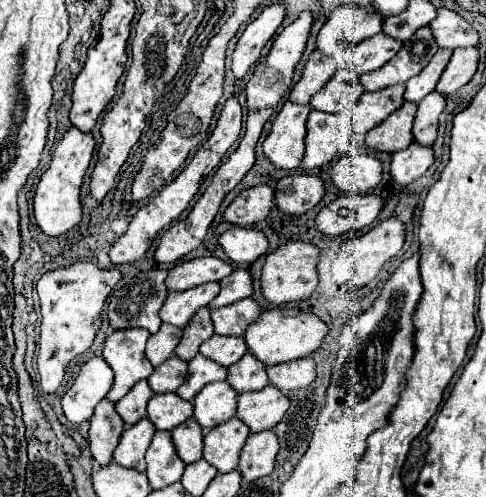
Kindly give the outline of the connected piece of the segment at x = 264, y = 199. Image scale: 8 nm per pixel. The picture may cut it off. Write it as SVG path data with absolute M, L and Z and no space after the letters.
M258 185L244 189L224 211L224 219L232 225L252 227L258 221L264 221L272 209L274 191L268 185Z

